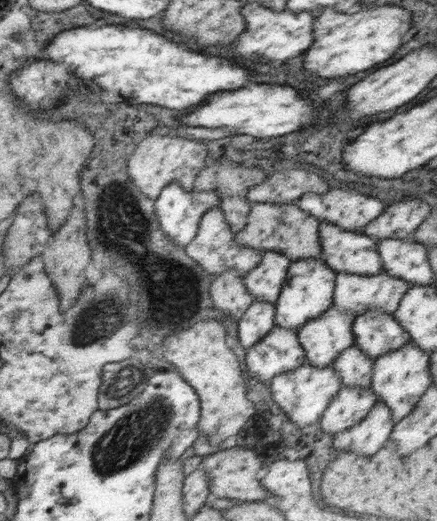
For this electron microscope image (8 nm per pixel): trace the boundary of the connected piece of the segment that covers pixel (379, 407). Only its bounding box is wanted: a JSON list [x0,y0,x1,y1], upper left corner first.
[333,402,394,456]

